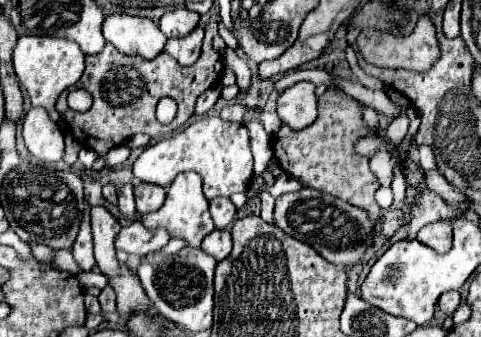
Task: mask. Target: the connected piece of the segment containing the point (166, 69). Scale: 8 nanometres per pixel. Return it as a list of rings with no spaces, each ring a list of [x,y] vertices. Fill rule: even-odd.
[[[210,21],[204,27],[204,31],[206,31],[206,35],[204,35],[204,45],[202,45],[202,55],[190,67],[180,67],[166,53],[160,53],[158,57],[154,57],[150,61],[136,57],[136,55],[132,55],[132,57],[122,55],[110,43],[106,43],[102,53],[86,55],[84,75],[70,89],[86,89],[92,95],[94,105],[86,113],[72,111],[66,103],[66,95],[70,93],[70,89],[66,89],[60,93],[60,97],[56,101],[56,111],[68,123],[70,133],[78,139],[78,143],[82,147],[94,149],[98,153],[100,159],[98,159],[98,163],[96,163],[98,167],[94,167],[94,171],[100,171],[104,167],[104,155],[112,147],[122,145],[136,133],[146,133],[152,139],[162,139],[162,137],[174,133],[176,129],[180,129],[188,121],[188,117],[194,113],[198,95],[204,93],[208,87],[212,87],[214,81],[220,81],[224,63],[222,63],[222,55],[212,49],[212,39],[214,39],[214,35],[218,35],[218,21]],[[164,95],[176,99],[176,103],[180,105],[180,111],[170,125],[160,125],[154,117],[154,107],[156,107],[158,99]]]

